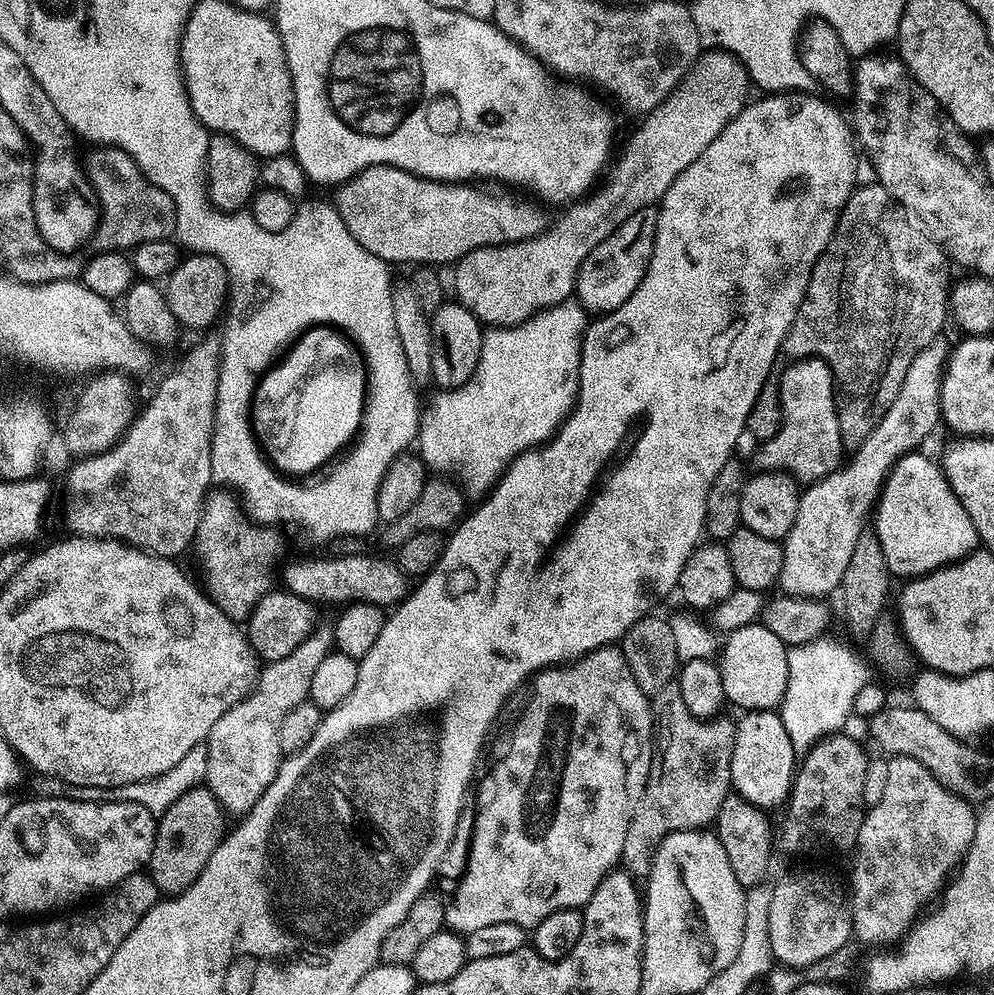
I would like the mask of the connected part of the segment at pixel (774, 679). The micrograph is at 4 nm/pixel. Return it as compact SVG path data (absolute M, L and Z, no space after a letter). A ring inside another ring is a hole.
M764 622L747 624L729 632L725 640L718 656L725 701L750 712L779 709L786 694L789 645L783 644L778 634Z

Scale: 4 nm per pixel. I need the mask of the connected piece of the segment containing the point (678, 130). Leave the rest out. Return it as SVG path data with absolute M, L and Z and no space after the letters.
M723 50L701 51L700 59L684 76L683 82L643 119L645 121L640 129L625 142L620 157L611 161L603 177L604 184L602 180L587 193L586 198L569 203L568 213L557 224L555 221L541 236L517 244L479 248L456 261L451 269L452 284L450 280L451 291L452 288L456 291L455 299L463 308L470 310L470 314L477 316L481 325L492 328L513 328L569 299L575 293L580 267L586 258L590 258L594 246L598 246L598 242L606 242L606 238L610 238L610 234L614 234L614 230L618 230L618 226L622 226L630 214L638 214L638 210L659 205L666 190L670 190L674 178L678 178L678 174L682 174L690 162L697 160L702 150L706 150L706 146L710 146L710 142L714 142L714 138L718 138L718 134L722 134L728 123L746 107L750 100L748 88L748 72L736 56Z

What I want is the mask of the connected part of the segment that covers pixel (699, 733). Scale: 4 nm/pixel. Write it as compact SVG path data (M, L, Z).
M676 682L663 686L650 703L652 765L622 846L623 867L636 878L647 877L656 847L672 832L690 832L711 825L722 802L733 791L730 762L734 758L736 720L727 720L724 714L711 718L690 714Z

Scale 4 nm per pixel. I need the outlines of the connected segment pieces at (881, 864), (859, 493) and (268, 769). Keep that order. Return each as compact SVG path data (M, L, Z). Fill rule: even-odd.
M894 756L887 761L888 769L884 772L884 789L880 792L880 797L876 800L876 805L869 807L864 814L864 821L860 827L858 834L858 842L854 849L854 857L856 856L856 866L852 870L852 896L850 892L850 911L852 914L852 930L855 939L858 941L866 940L870 944L876 943L878 940L897 941L903 937L904 933L916 922L921 915L924 903L935 897L945 885L949 874L959 865L967 852L970 842L974 838L974 830L976 829L976 818L978 815L977 809L973 807L968 800L960 796L955 790L948 788L943 784L931 770L910 756Z
M943 339L930 342L930 346L914 358L910 370L906 370L902 390L898 390L898 398L890 402L890 410L882 414L878 426L866 434L864 441L855 445L853 452L856 453L853 456L851 453L830 475L809 483L801 491L794 526L790 526L782 541L784 561L779 587L787 595L824 598L827 592L835 593L839 589L858 534L866 530L864 519L867 516L869 519L889 472L900 457L915 453L919 449L916 447L941 423L940 377L949 351Z
M321 623L286 658L269 660L259 669L256 685L214 722L207 738L209 765L206 766L206 786L218 798L227 813L249 812L266 794L270 782L280 769L282 753L278 746L278 730L282 718L308 699L310 681L314 679L317 667L333 651L332 624Z

